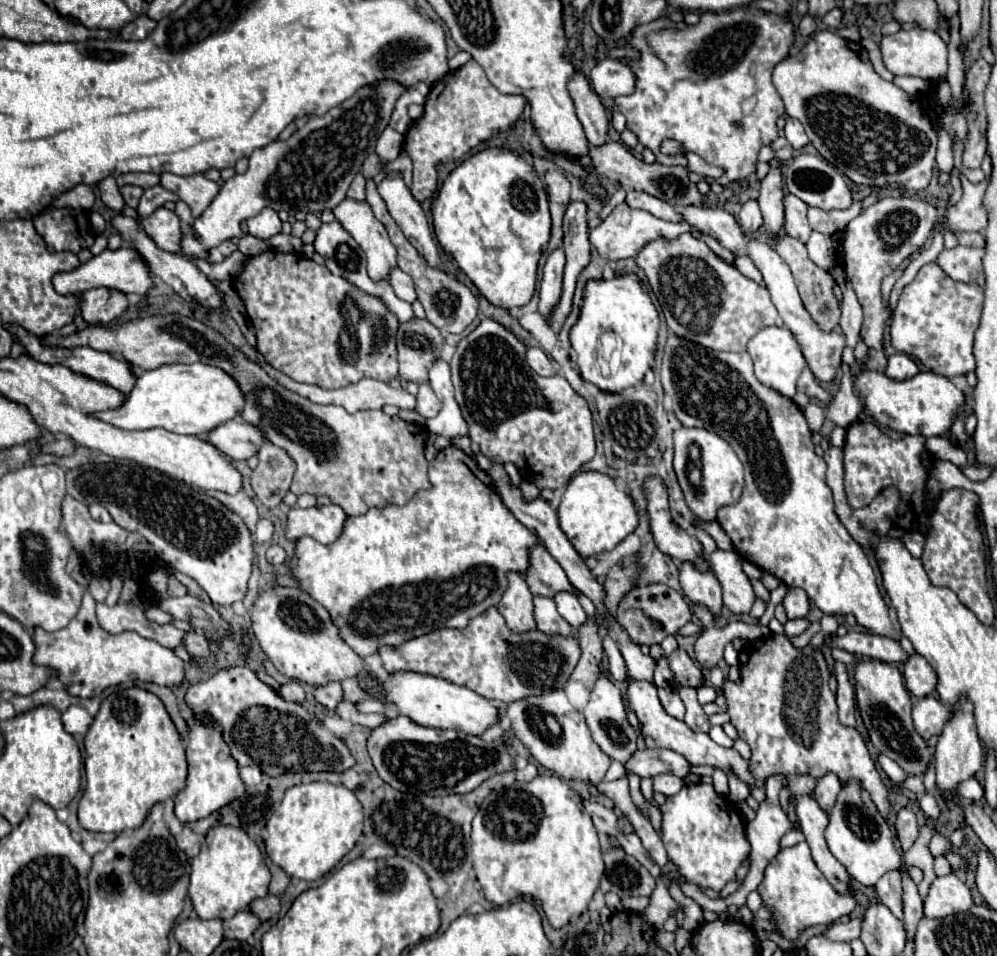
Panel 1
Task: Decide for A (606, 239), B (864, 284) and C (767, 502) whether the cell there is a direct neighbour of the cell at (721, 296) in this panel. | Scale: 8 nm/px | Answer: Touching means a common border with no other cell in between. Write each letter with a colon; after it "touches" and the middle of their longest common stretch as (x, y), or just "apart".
A: touches (659, 238)
B: apart
C: touches (704, 345)

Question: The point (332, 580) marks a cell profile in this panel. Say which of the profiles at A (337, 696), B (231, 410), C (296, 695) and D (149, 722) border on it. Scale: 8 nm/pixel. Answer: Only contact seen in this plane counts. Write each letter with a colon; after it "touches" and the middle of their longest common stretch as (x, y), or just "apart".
A: apart
B: apart
C: apart
D: apart

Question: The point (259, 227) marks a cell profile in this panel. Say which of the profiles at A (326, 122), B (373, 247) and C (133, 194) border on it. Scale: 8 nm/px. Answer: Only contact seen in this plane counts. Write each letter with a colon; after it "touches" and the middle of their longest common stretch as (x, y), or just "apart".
A: touches (261, 210)
B: apart
C: apart

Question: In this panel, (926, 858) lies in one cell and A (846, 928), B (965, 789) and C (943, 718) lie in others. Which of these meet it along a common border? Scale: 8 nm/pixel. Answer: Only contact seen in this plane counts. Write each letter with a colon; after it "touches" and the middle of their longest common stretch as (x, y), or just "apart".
A: apart
B: apart
C: apart

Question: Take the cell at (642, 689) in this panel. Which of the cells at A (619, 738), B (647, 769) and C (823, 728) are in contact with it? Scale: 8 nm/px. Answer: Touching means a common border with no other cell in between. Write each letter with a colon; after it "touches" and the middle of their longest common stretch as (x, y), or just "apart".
A: touches (624, 698)
B: touches (676, 752)
C: touches (753, 776)

